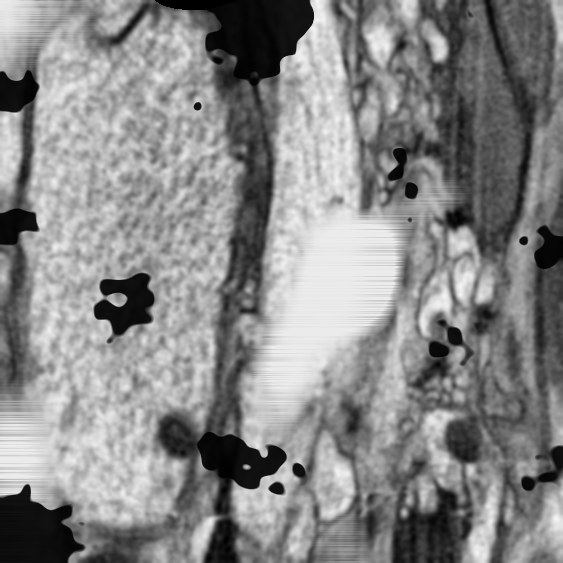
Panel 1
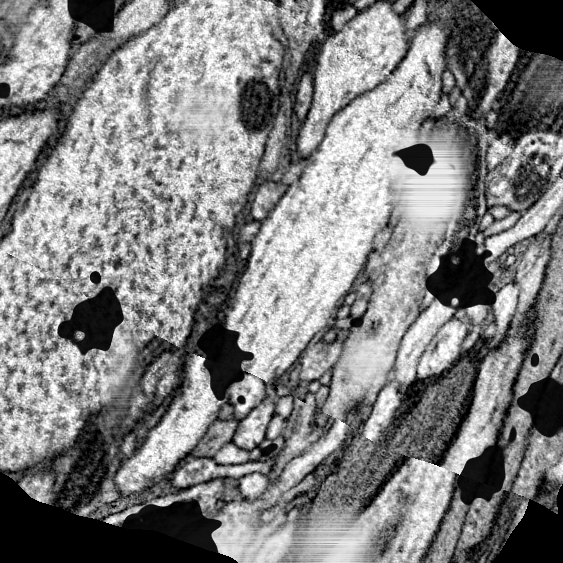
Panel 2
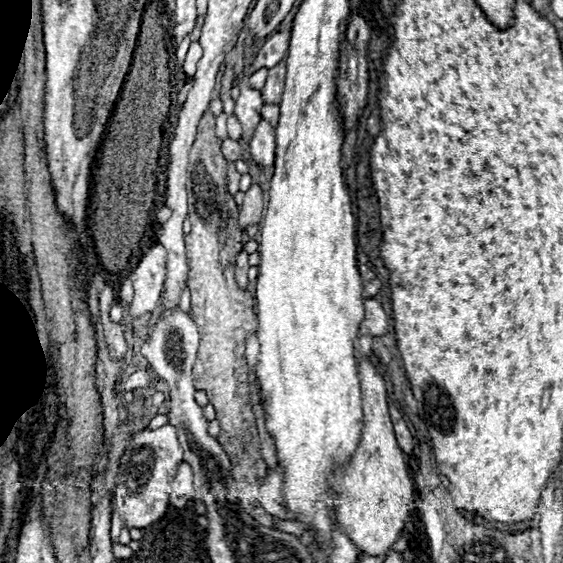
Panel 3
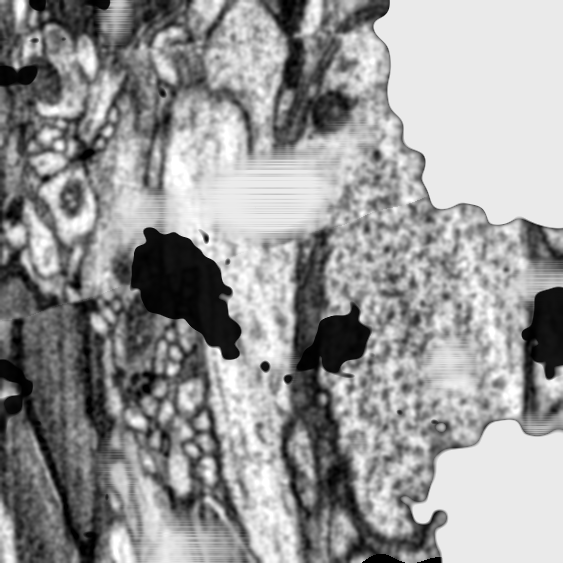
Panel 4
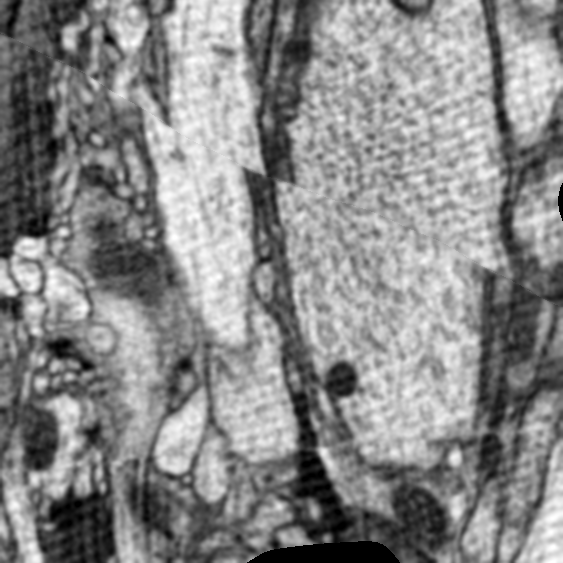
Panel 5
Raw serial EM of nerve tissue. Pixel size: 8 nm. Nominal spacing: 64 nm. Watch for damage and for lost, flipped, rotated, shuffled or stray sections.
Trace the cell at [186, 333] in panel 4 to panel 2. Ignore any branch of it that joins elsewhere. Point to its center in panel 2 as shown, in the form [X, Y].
[317, 359]

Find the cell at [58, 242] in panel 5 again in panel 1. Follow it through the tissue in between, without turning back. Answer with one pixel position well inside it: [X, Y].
[440, 247]

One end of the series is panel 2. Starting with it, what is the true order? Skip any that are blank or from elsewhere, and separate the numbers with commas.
2, 3, 4, 1, 5

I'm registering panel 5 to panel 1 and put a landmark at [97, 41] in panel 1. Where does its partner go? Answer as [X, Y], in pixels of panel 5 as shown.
[422, 4]

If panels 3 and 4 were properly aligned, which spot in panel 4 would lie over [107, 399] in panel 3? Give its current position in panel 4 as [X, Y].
[6, 143]

